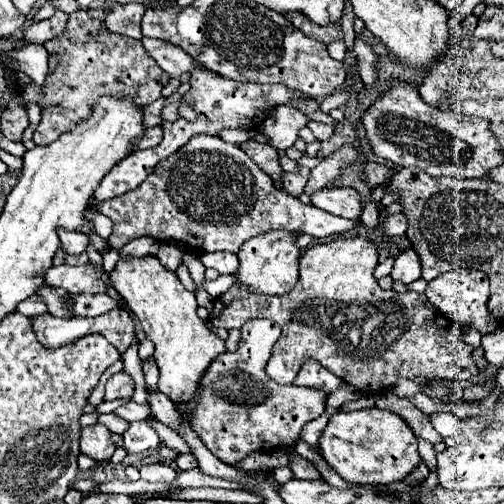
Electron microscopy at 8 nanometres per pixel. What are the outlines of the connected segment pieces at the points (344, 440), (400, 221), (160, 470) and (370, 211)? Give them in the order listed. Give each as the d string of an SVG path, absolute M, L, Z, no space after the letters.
M376 406L354 412L336 412L320 436L320 454L328 466L350 484L400 482L422 462L418 438L406 420L400 414Z
M394 214L390 216L384 224L382 224L382 230L384 234L388 236L402 236L406 232L406 218L404 214Z
M146 464L140 466L140 476L142 480L148 482L170 482L176 478L176 470L170 464Z
M368 200L364 204L364 210L360 214L360 222L364 224L366 230L374 230L378 226L378 206L372 200Z

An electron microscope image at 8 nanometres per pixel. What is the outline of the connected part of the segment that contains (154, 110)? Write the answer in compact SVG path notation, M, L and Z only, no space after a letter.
M158 98L156 102L140 108L140 112L144 114L144 126L146 126L146 128L156 126L156 124L162 122L162 120L160 120L160 110L162 110L162 108L164 108L164 98Z

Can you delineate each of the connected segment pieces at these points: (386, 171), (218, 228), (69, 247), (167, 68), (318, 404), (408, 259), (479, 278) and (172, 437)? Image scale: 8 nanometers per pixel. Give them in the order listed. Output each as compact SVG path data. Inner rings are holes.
M368 162L364 172L366 172L366 182L368 182L368 186L380 186L380 184L388 182L388 180L394 176L394 172L392 172L388 166L380 164L380 162Z
M198 134L176 154L160 162L138 188L96 202L96 208L114 222L108 238L110 248L122 248L132 238L152 236L158 242L184 242L192 250L238 254L246 240L272 228L328 238L356 226L354 220L328 214L312 204L306 206L284 190L274 188L274 182L236 144L206 134Z
M60 230L60 244L68 254L82 254L88 246L88 234L80 234L76 230Z
M142 38L144 50L156 60L156 64L170 76L170 78L180 78L182 74L188 74L190 70L196 68L204 68L200 66L200 62L192 60L192 56L188 52L184 52L182 48L162 42L162 40L154 40L154 38Z
M248 320L240 328L242 336L238 350L220 354L202 374L196 394L180 404L180 410L190 410L192 430L200 436L206 448L226 464L234 466L256 450L292 446L298 440L302 426L324 412L324 392L280 386L266 376L264 366L281 331L272 320Z
M408 248L404 250L396 260L394 260L394 268L392 268L392 280L402 282L402 284L412 284L414 280L420 278L420 258L418 254Z
M450 270L434 280L428 282L426 288L428 300L442 312L449 320L461 327L472 327L480 330L482 334L490 334L498 328L496 318L486 308L486 300L490 296L490 282L488 276L480 270Z
M150 414L146 420L148 420L148 422L152 424L152 428L157 431L161 442L171 448L177 449L180 453L191 453L190 447L186 442L166 425L161 422L156 422L156 418L154 418L152 414Z

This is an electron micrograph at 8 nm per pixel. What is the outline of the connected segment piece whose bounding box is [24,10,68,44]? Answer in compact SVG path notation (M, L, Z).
M58 10L52 18L46 18L46 20L40 20L40 22L36 22L36 24L32 24L32 26L24 32L24 40L44 44L44 42L54 40L54 38L58 38L58 36L64 36L66 24L68 24L68 14L62 12L62 10Z

